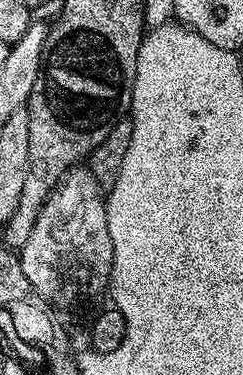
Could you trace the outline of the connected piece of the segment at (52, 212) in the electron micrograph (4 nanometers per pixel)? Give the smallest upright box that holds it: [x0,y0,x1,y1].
[17,167,113,309]

